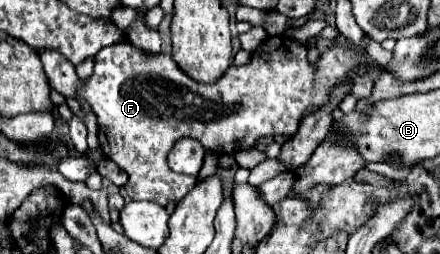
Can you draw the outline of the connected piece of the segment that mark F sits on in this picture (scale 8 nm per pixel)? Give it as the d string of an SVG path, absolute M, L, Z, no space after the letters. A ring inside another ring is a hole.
M285 35L267 37L255 49L251 63L241 67L231 65L215 83L193 81L187 73L179 69L179 65L169 55L161 53L161 57L145 57L145 53L141 53L129 43L117 43L117 45L101 49L101 53L97 53L97 59L95 59L95 71L85 81L77 77L73 63L67 61L59 51L43 49L39 51L39 57L45 65L45 73L47 73L51 89L61 93L65 99L79 97L91 105L99 125L99 145L103 155L113 159L129 175L129 181L125 185L127 195L133 201L155 201L159 205L167 205L169 201L181 201L197 182L195 177L177 174L168 166L167 156L177 139L195 137L203 141L205 149L211 149L215 153L235 153L235 151L253 147L255 141L265 135L293 137L305 113L310 107L325 105L331 89L341 79L351 81L351 93L357 99L367 97L373 89L373 81L377 79L377 75L359 75L351 71L351 67L355 67L357 63L365 63L363 55L359 55L357 49L347 49L347 47L339 49L339 45L331 47L323 53L323 57L319 59L319 65L313 67L307 61L305 45Z

